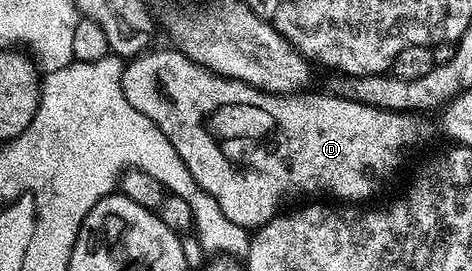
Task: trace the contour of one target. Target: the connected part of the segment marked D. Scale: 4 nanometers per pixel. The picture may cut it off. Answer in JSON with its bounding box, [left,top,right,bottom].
[122,49,428,229]

